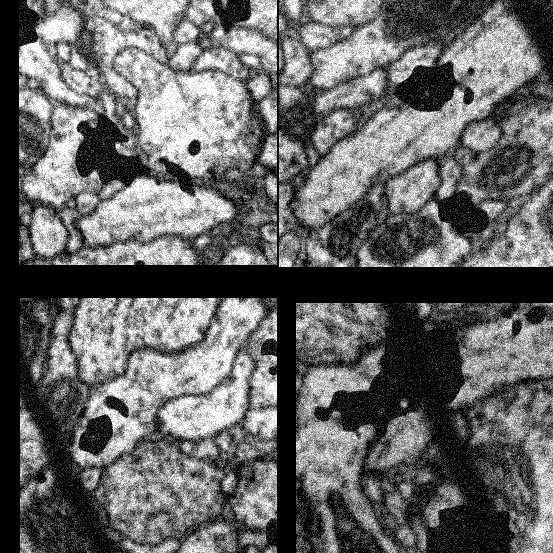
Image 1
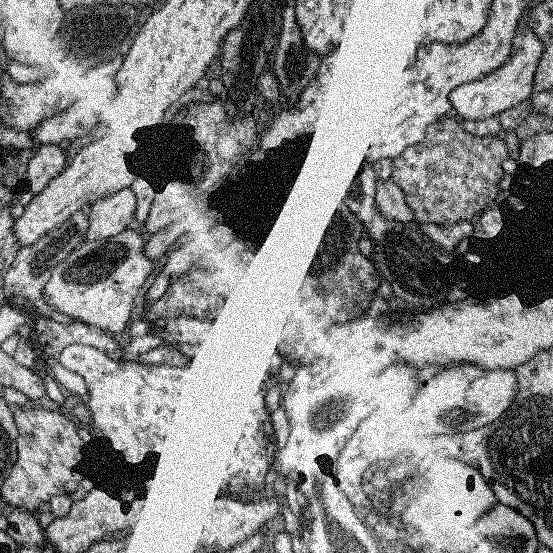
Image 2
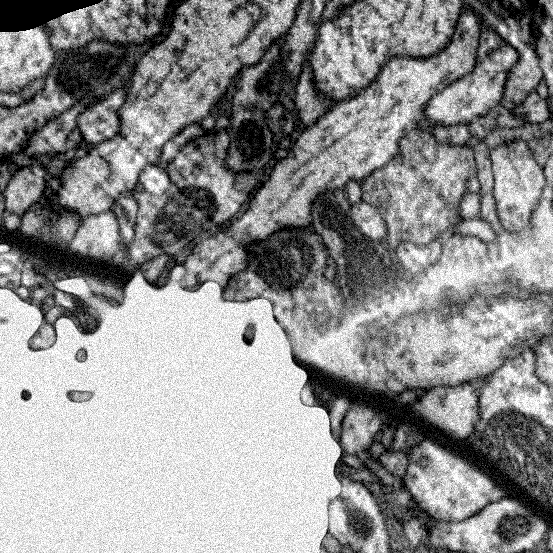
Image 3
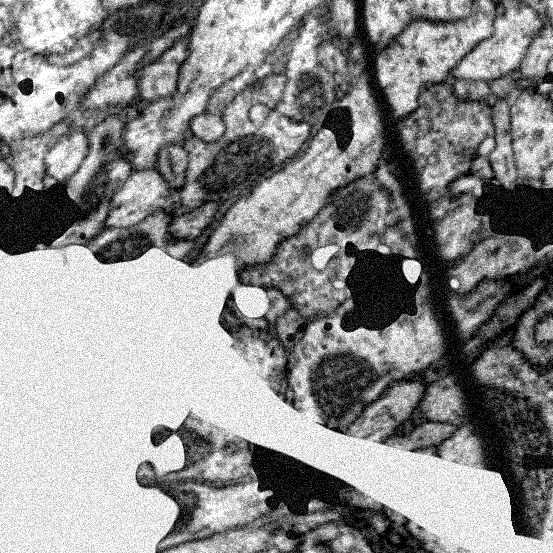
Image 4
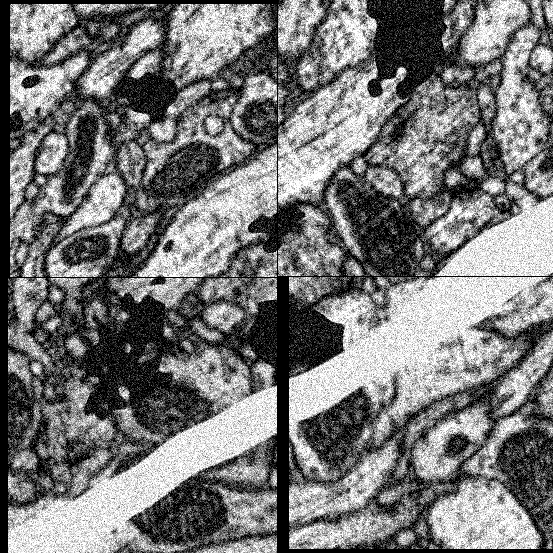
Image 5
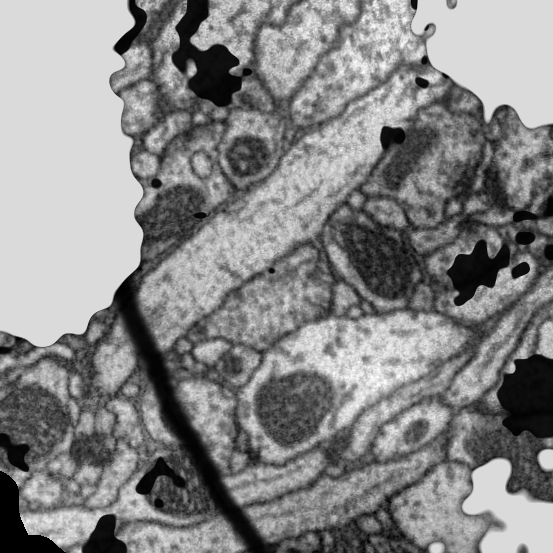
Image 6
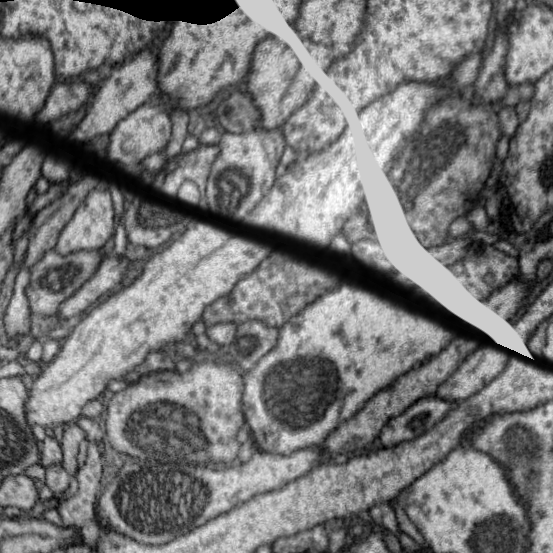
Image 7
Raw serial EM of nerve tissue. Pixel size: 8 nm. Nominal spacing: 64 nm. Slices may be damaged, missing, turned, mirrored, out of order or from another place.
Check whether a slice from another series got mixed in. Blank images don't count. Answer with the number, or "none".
none

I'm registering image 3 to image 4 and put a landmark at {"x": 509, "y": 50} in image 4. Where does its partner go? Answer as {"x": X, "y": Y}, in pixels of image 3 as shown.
{"x": 491, "y": 83}

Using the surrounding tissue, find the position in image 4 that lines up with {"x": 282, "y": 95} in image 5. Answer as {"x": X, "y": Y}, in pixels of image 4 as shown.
{"x": 333, "y": 81}

